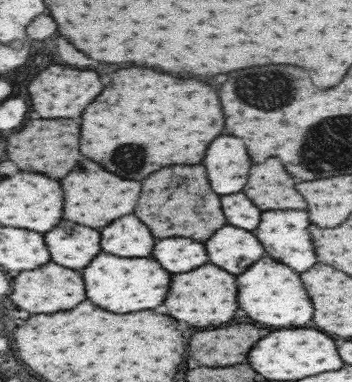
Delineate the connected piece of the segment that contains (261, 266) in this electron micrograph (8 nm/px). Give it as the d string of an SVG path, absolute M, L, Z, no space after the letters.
M261 257L245 273L237 275L237 303L249 319L267 327L303 327L313 319L313 305L309 303L299 275L269 257Z

